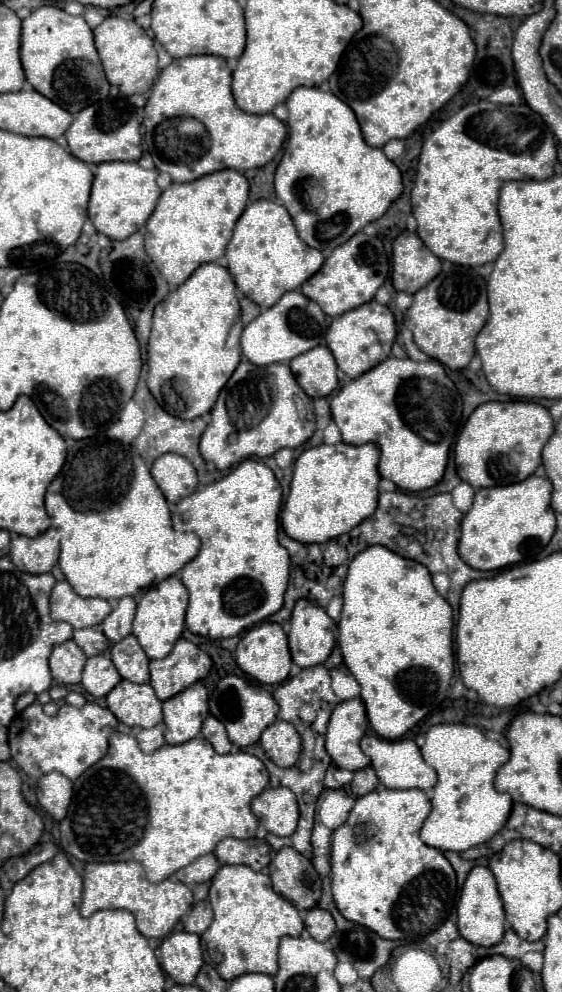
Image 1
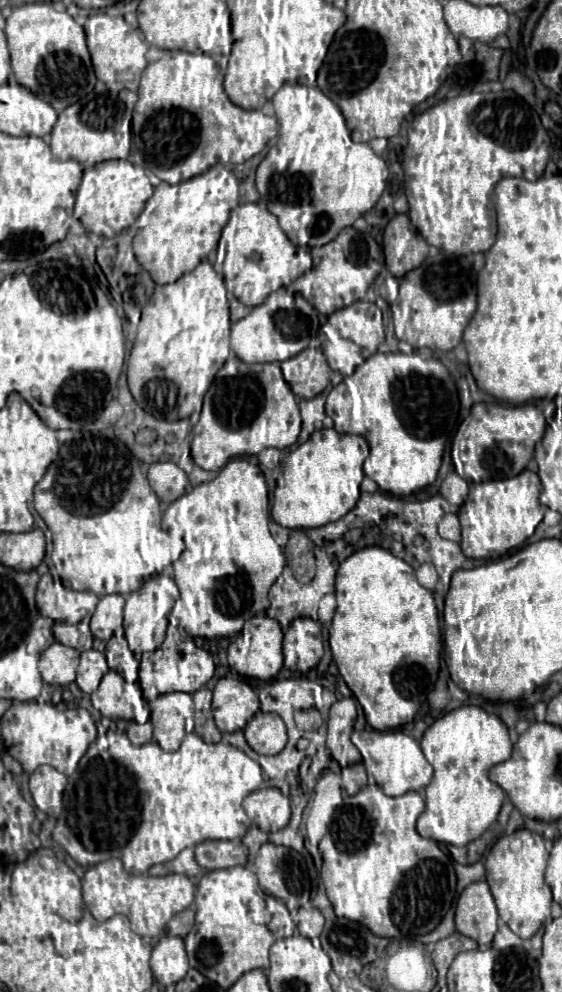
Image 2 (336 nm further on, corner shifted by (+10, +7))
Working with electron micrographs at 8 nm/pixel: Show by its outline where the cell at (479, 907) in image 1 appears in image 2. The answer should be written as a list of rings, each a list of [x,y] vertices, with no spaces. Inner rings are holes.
[[[486,881],[468,885],[456,905],[456,929],[478,941],[490,945],[498,931],[498,911]]]

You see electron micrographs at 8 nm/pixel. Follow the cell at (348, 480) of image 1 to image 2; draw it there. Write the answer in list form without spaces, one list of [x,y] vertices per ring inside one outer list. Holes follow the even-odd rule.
[[[320,429],[310,435],[304,445],[290,451],[282,465],[282,477],[277,481],[271,503],[271,517],[288,529],[312,529],[344,517],[360,497],[360,483],[364,479],[362,463],[368,457],[368,443],[360,435],[340,435],[336,429]]]

